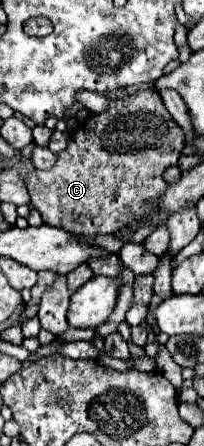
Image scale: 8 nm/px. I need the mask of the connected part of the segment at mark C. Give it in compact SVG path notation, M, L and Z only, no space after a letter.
M154 88L140 90L120 100L112 100L106 112L90 114L80 122L64 156L58 154L56 166L52 170L32 170L26 178L26 188L34 208L42 214L46 224L64 228L72 234L114 234L136 218L146 216L154 208L154 202L162 198L162 190L166 190L164 172L178 164L184 146L184 132L164 108L160 94Z

